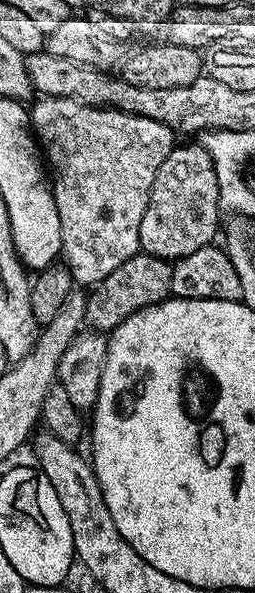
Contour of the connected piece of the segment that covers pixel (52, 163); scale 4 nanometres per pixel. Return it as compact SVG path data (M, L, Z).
M43 96L38 100L42 101L35 100L29 106L30 124L41 148L42 145L46 148L44 157L52 174L54 202L60 215L61 256L75 286L93 287L116 271L124 259L132 259L132 255L140 251L140 219L144 219L156 171L175 148L176 134L156 119L121 113L109 107L85 105L72 97Z

